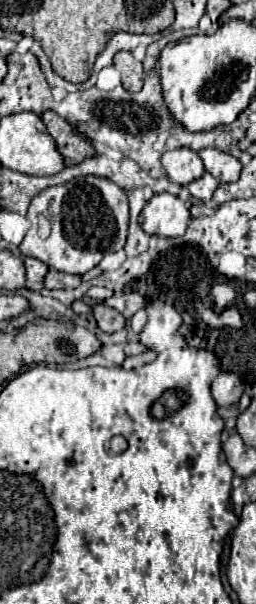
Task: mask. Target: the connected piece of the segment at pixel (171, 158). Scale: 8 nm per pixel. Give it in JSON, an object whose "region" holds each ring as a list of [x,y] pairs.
{"region":[[[185,147],[167,151],[161,157],[161,165],[163,165],[167,177],[171,179],[171,183],[175,183],[179,187],[189,185],[191,181],[199,179],[205,173],[201,157],[195,151],[189,151]]]}

